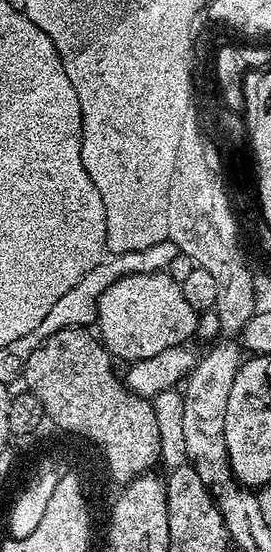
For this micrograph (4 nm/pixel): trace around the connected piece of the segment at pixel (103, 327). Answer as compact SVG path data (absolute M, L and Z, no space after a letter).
M167 272L125 275L101 294L95 307L99 339L113 358L124 363L147 360L164 349L185 344L198 330L199 312L185 300L181 283Z

